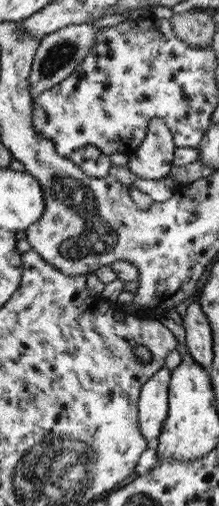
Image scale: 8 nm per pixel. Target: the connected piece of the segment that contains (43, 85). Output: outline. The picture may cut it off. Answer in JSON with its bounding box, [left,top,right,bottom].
[30,23,98,97]

